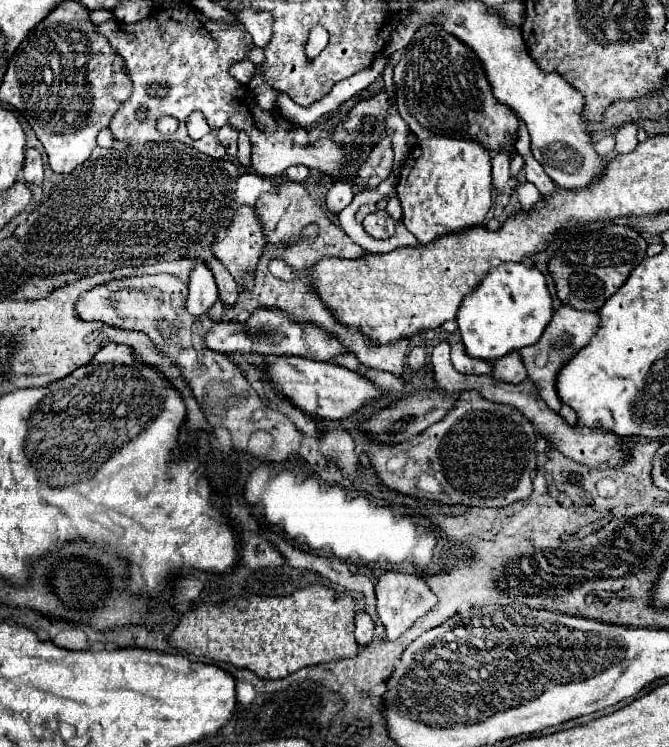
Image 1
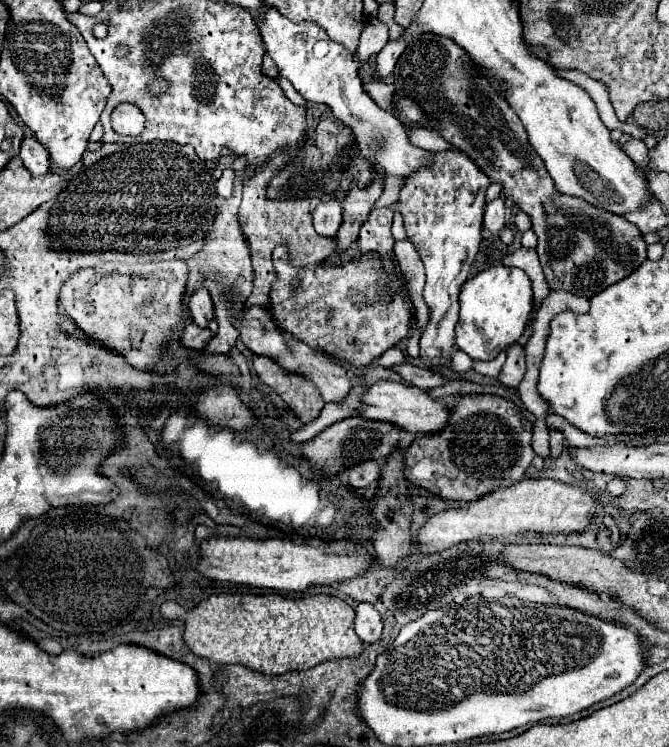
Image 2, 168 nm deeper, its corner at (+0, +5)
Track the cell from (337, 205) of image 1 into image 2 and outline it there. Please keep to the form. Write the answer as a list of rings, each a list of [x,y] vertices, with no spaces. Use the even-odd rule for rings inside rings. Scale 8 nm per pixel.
[[[329,198],[319,202],[313,212],[313,226],[321,236],[335,236],[341,224],[341,202],[337,198]]]

